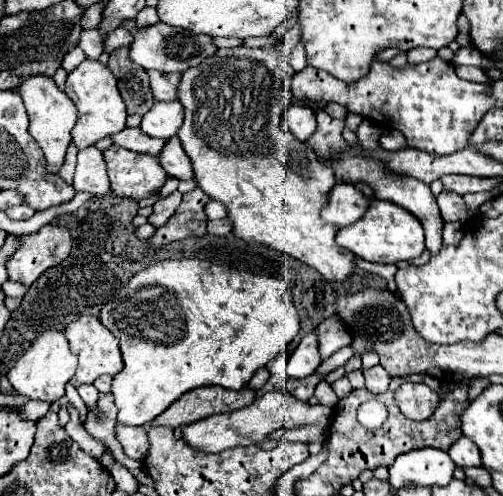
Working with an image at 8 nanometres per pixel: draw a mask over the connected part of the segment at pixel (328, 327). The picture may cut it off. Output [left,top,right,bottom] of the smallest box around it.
[315,317,351,361]

